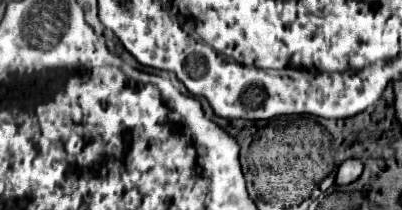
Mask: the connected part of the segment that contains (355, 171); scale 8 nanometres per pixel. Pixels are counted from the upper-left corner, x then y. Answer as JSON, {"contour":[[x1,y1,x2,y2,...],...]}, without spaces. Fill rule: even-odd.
{"contour":[[355,158,345,160,345,162,339,166,339,170,337,170,337,180,335,180,335,184,339,184,339,186,351,184,353,180,357,180,357,178,361,176,361,172,363,172,363,162,361,162,361,160,355,160]]}

